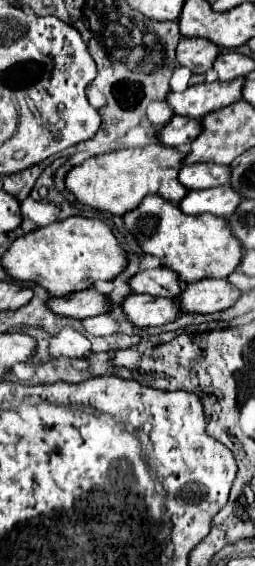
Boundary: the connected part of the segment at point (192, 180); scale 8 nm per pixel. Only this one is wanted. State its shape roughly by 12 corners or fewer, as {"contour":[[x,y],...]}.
{"contour":[[184,164],[180,182],[188,190],[228,184],[228,166]]}

